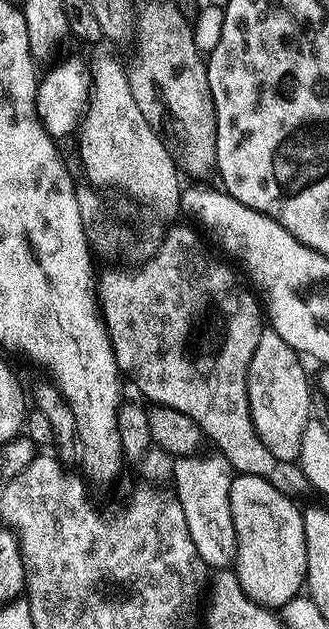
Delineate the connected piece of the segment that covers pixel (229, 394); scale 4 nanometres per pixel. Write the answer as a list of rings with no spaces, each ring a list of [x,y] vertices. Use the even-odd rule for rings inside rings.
[[[190,227],[172,228],[163,237],[162,244],[159,247],[157,244],[153,254],[139,262],[142,263],[139,267],[114,267],[97,276],[96,303],[110,338],[115,363],[119,372],[134,382],[135,389],[147,404],[174,409],[176,413],[184,413],[184,417],[192,417],[203,436],[214,442],[213,450],[223,455],[237,474],[264,477],[272,489],[298,497],[301,491],[310,491],[309,481],[297,462],[280,461],[280,457],[268,453],[268,445],[260,441],[250,420],[248,369],[264,329],[263,308],[249,290],[246,292],[242,288],[243,280],[234,276],[235,268],[229,262],[221,263],[202,244],[203,236]]]

